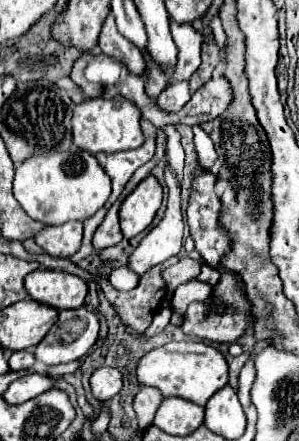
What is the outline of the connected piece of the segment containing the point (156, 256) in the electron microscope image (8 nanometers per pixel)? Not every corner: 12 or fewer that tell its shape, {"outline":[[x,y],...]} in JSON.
{"outline":[[165,160],[169,200],[163,220],[129,256],[143,276],[183,246],[181,186]]}

